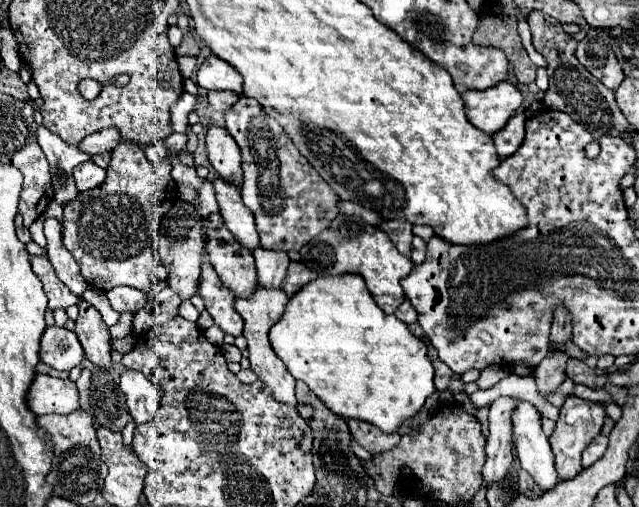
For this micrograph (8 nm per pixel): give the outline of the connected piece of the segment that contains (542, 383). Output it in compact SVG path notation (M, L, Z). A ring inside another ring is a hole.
M555 352L549 354L537 368L535 368L535 382L541 398L549 398L553 390L565 380L565 364L569 356L565 352Z

